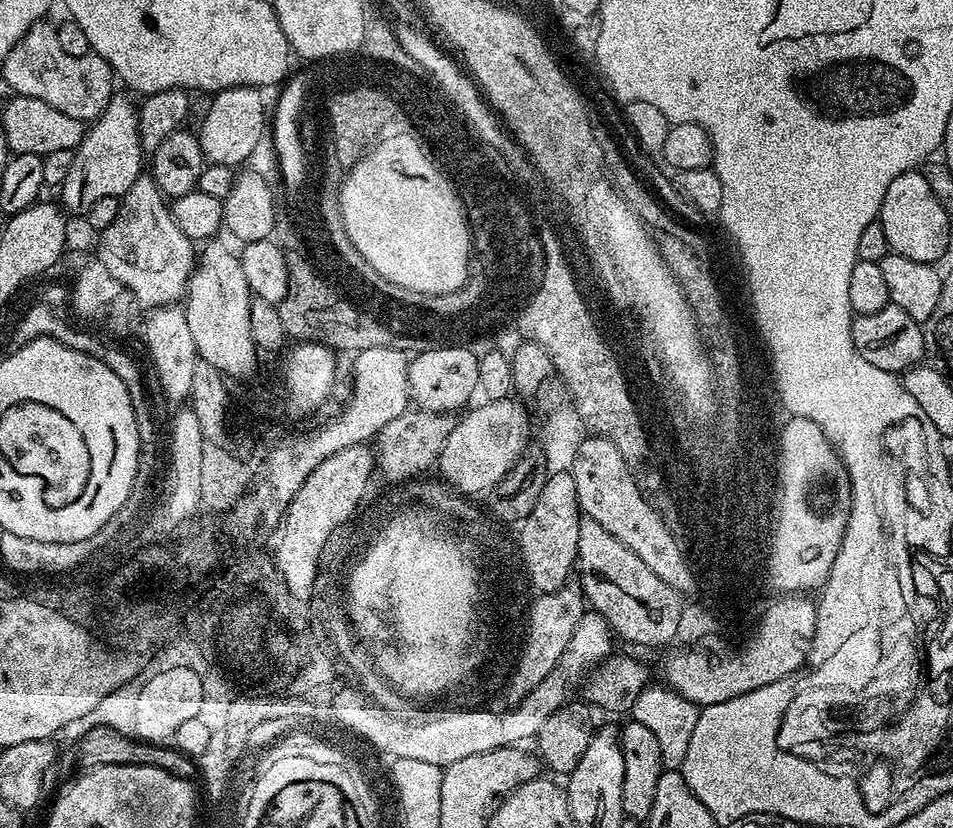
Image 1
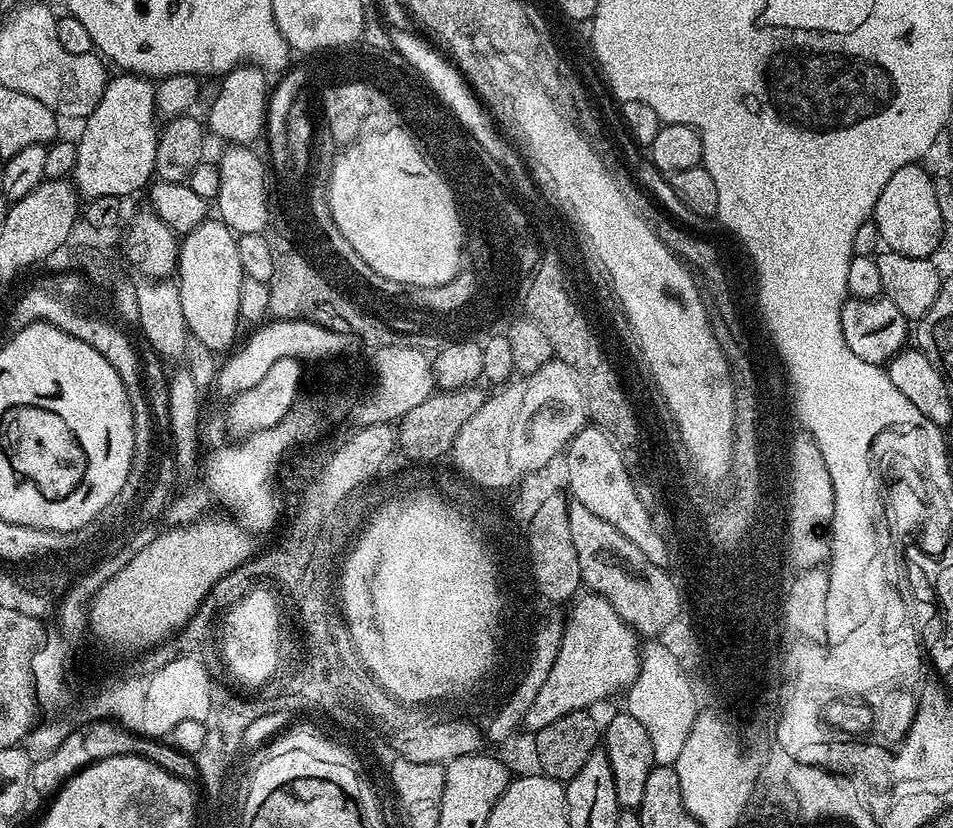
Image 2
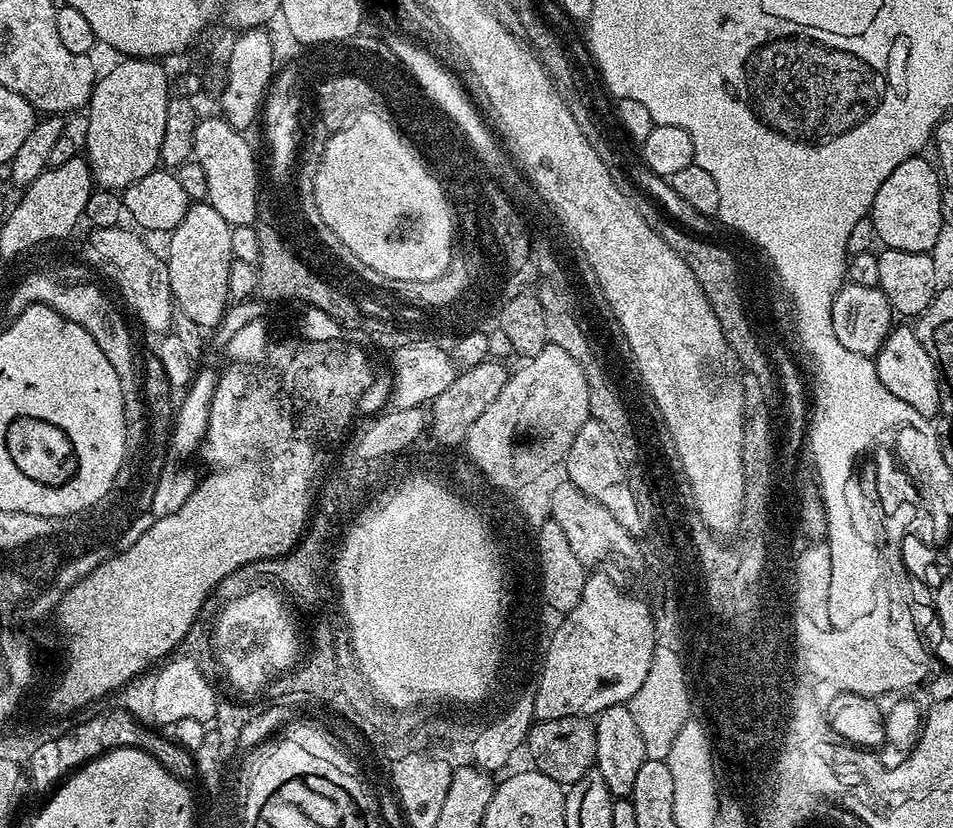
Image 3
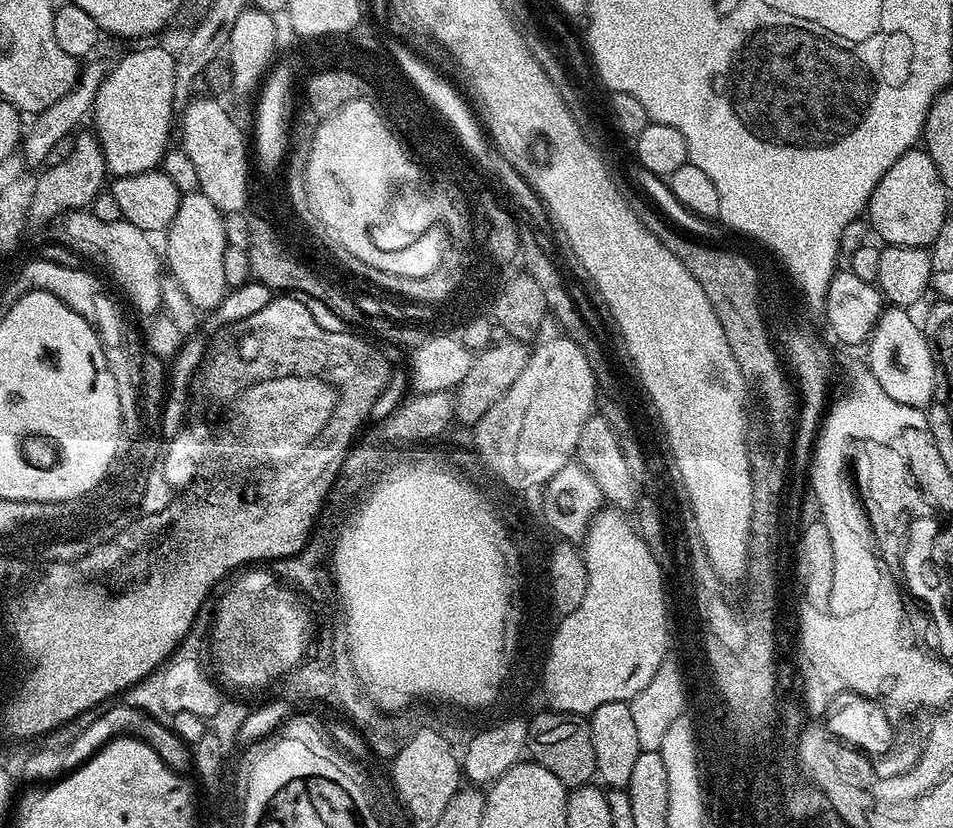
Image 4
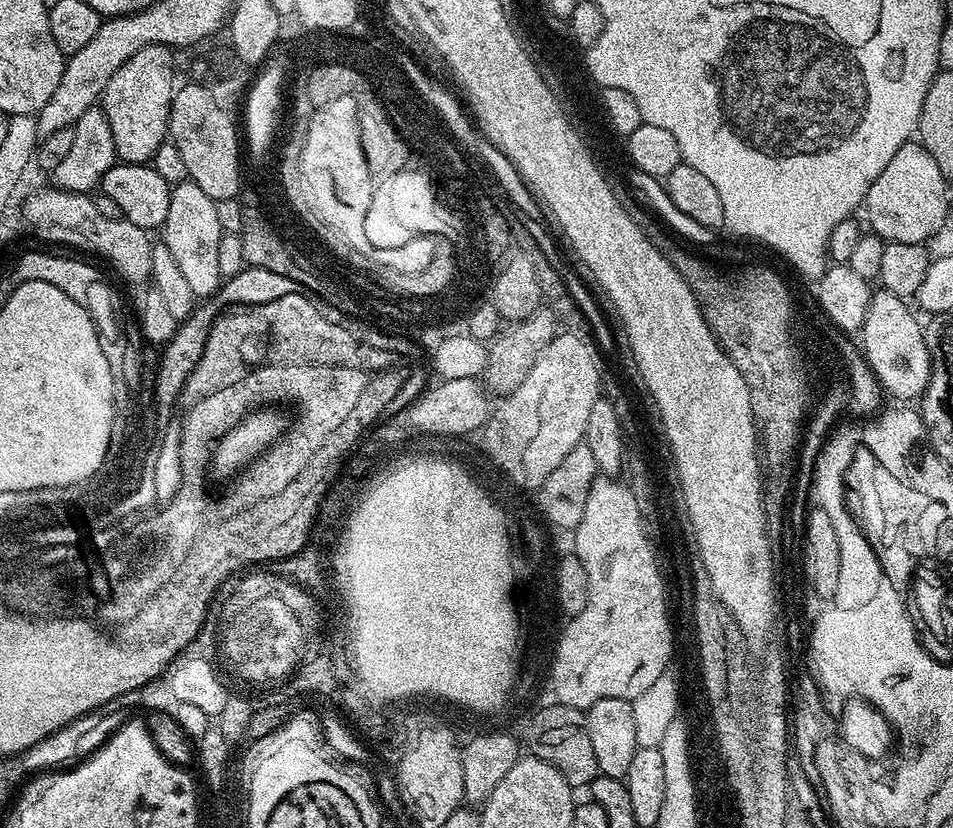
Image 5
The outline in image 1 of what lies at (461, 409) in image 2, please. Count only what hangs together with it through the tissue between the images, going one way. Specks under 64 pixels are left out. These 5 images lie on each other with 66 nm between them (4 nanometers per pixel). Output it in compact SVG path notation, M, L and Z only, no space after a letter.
M409 410L386 422L386 426L382 426L374 438L374 456L378 461L379 475L381 472L386 479L398 480L396 482L423 477L423 472L439 461L442 446L446 446L446 438L450 438L450 430L454 430L456 421L457 417L447 412Z

